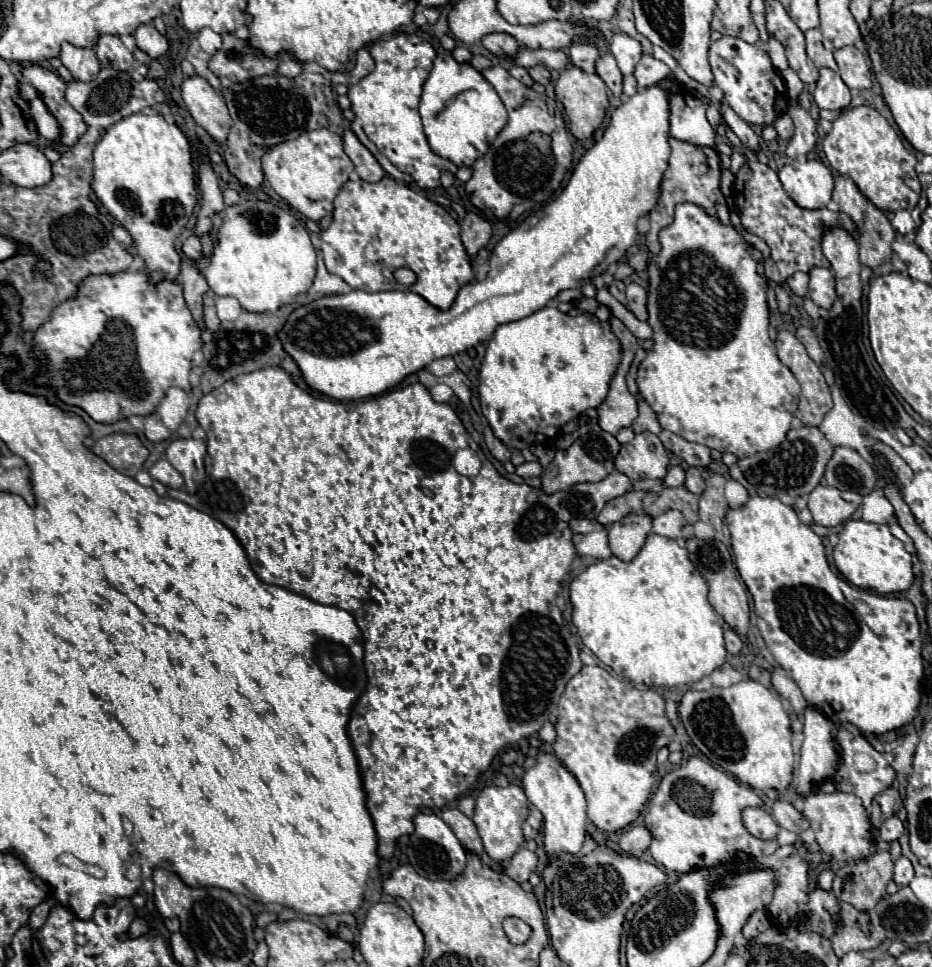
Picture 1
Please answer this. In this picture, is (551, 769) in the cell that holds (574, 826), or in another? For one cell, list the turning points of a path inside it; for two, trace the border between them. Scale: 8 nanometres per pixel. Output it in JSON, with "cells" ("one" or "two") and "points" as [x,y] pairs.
{"cells":"one","points":[[558,798]]}

